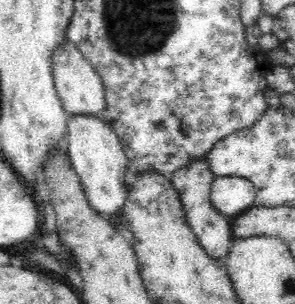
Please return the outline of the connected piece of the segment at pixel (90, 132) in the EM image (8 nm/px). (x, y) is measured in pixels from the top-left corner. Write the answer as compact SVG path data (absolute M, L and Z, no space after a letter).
M80 114L68 117L67 153L72 167L79 177L86 199L92 209L109 217L122 210L128 199L128 182L124 180L127 170L127 157L120 138L112 126L102 117Z

